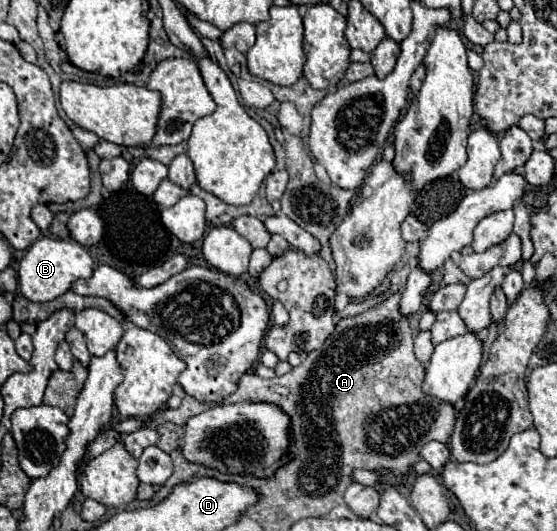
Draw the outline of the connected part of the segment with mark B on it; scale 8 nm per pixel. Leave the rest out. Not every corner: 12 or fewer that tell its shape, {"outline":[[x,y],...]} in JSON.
{"outline":[[38,239],[20,261],[20,293],[54,301],[94,273],[86,247]]}

